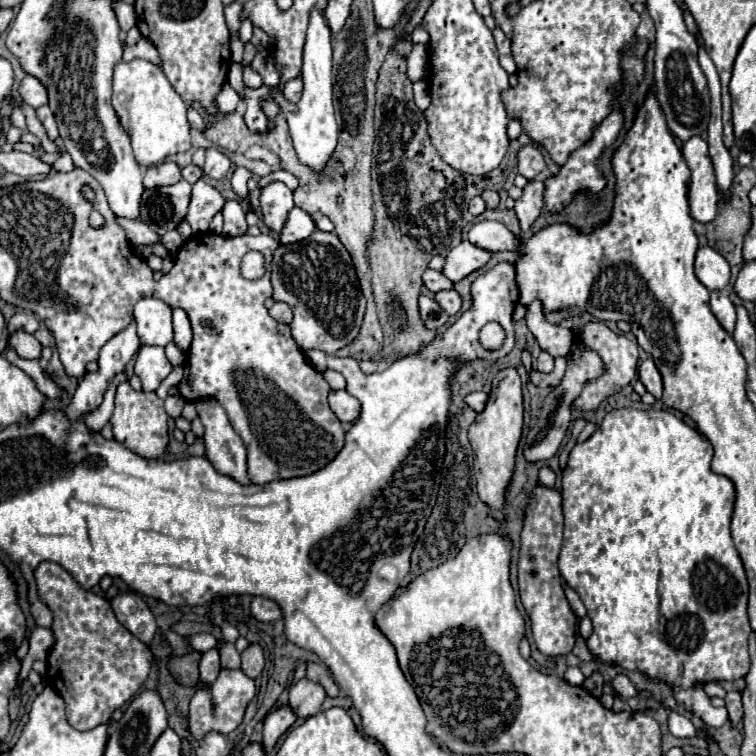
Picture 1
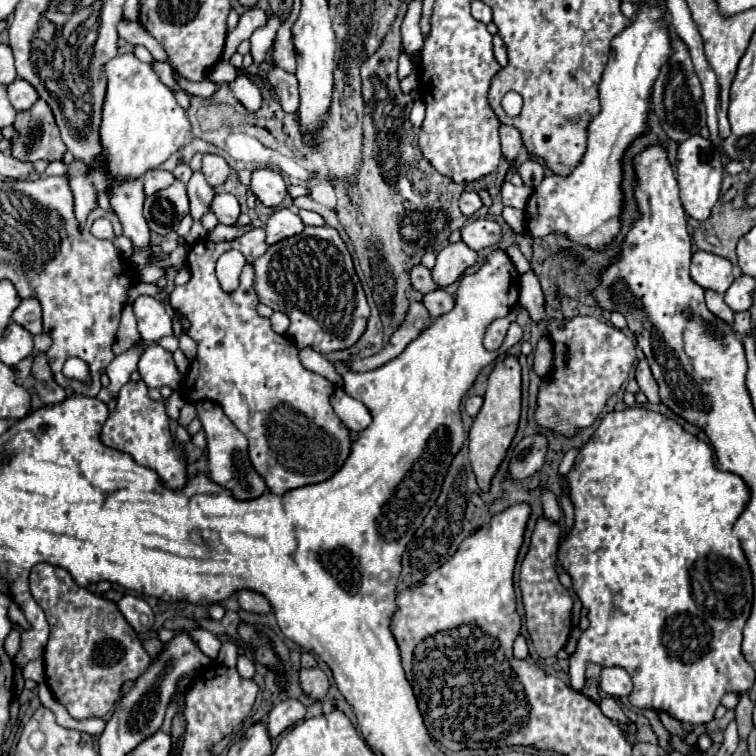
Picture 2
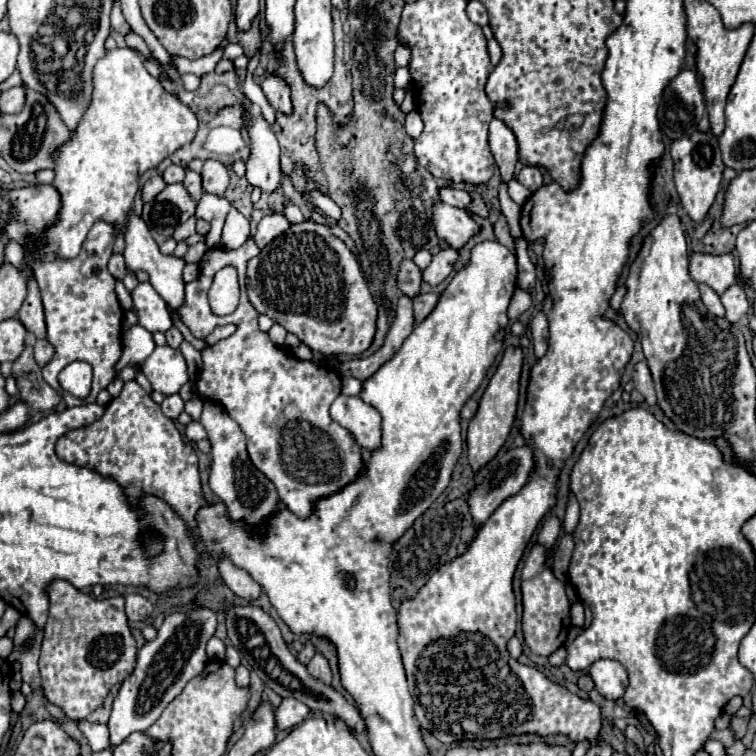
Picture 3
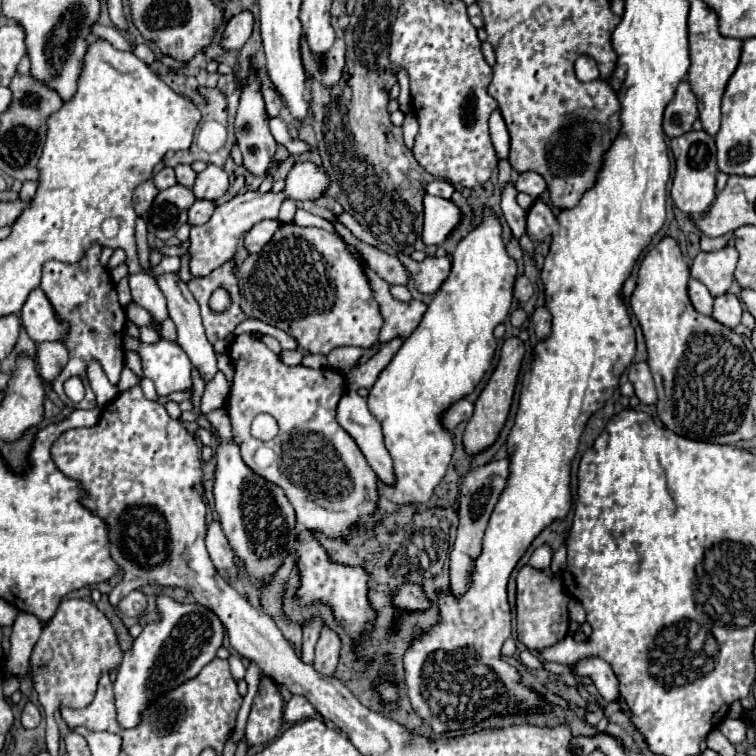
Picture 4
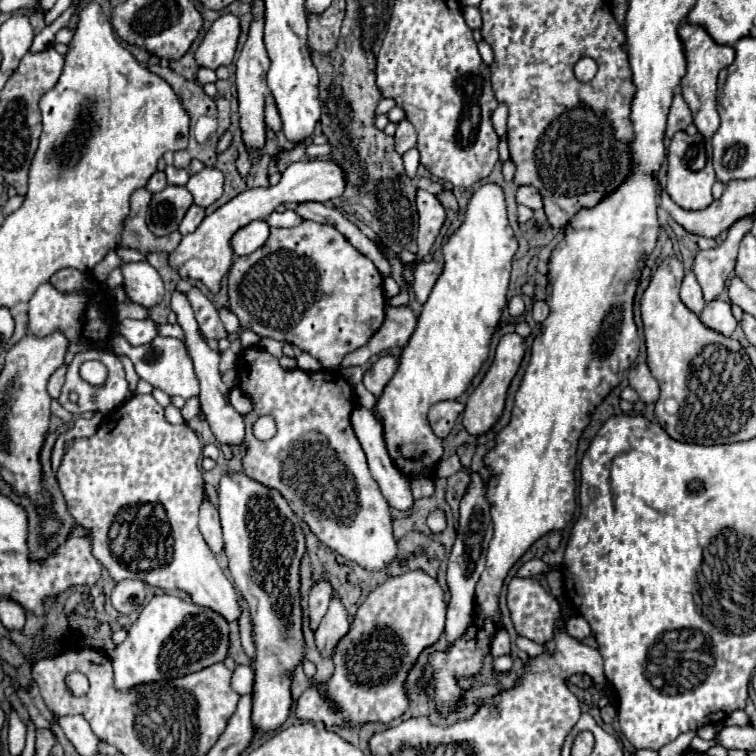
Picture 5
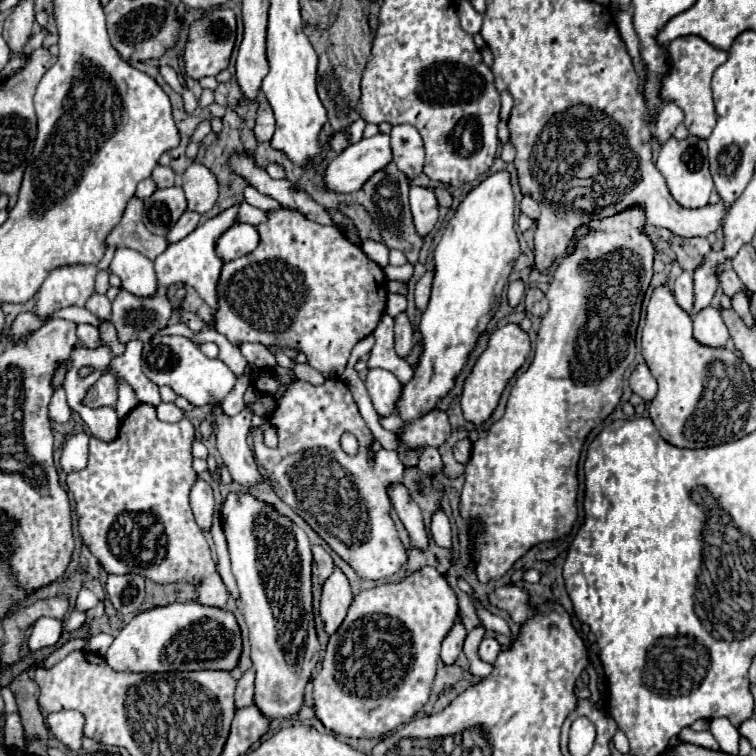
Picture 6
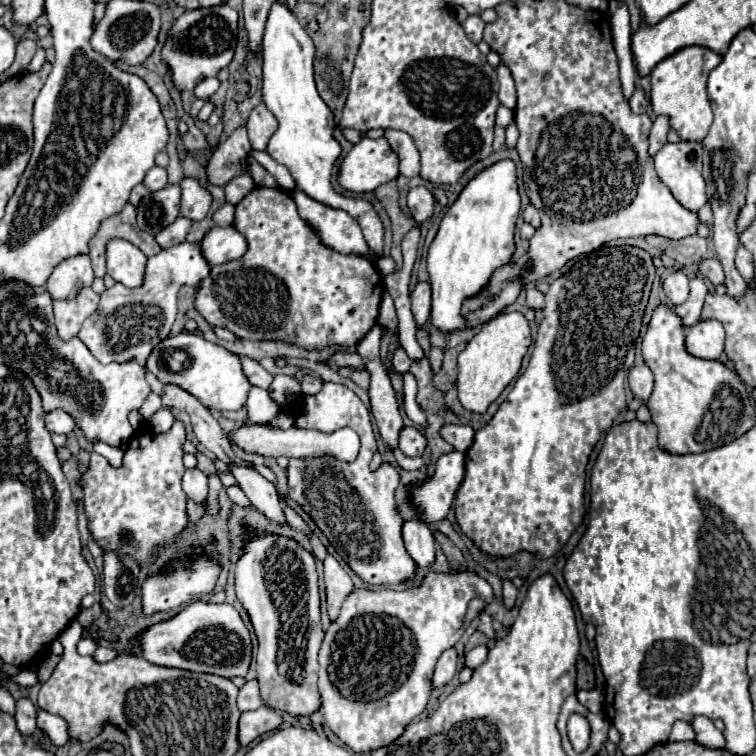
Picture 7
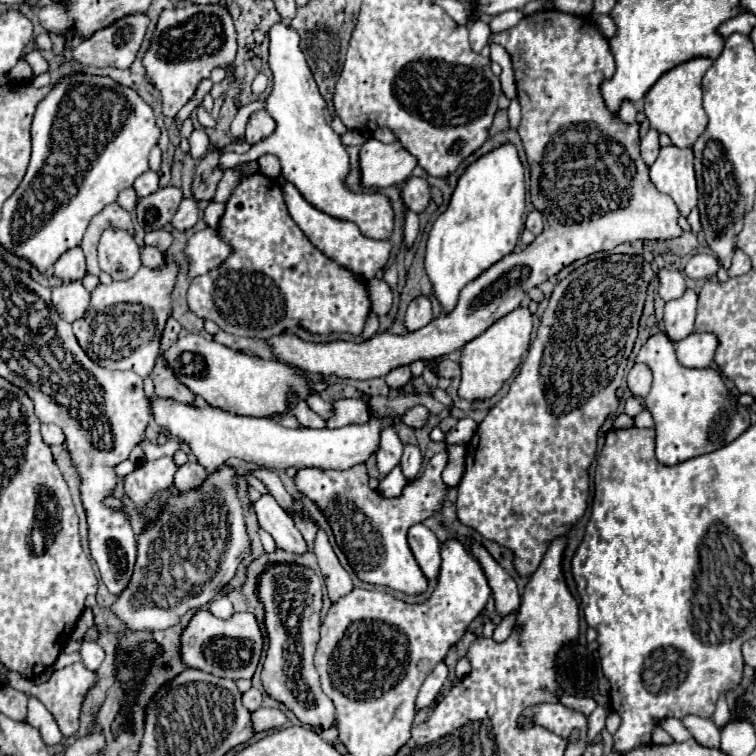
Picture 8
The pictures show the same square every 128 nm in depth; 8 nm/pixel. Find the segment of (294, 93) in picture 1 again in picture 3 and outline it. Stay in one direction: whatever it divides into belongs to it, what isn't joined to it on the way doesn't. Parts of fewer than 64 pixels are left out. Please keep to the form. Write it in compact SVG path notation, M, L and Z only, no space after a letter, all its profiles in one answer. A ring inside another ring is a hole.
M268 74L262 80L262 90L270 102L270 106L278 112L290 114L292 112L292 100L290 100L290 84L278 76L278 74Z

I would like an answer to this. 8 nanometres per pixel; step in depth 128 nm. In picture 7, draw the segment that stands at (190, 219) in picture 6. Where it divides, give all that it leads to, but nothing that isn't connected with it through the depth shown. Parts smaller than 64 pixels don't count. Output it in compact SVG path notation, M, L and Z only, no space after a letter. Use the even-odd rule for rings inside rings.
M180 216L180 218L176 218L176 222L172 222L168 228L164 228L164 230L160 230L160 232L156 234L156 242L158 242L162 248L176 246L176 244L184 242L190 226L192 226L192 220Z

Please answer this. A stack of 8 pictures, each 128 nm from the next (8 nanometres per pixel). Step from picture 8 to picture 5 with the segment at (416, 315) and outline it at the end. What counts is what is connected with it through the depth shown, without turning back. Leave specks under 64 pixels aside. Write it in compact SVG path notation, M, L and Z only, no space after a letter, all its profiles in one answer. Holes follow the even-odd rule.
M416 262L416 264L410 264L412 266L412 274L414 274L414 282L412 282L412 288L414 288L414 294L416 294L416 300L418 302L426 302L438 276L442 274L442 268L444 264L442 262Z

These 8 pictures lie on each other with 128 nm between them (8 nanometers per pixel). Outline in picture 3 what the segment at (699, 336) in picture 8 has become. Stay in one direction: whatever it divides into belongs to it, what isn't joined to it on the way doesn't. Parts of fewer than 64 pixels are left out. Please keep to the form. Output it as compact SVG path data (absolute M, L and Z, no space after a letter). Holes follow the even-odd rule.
M740 284L730 286L722 296L720 296L724 308L726 308L726 318L734 324L738 320L742 320L750 308L750 302L746 298L746 292Z

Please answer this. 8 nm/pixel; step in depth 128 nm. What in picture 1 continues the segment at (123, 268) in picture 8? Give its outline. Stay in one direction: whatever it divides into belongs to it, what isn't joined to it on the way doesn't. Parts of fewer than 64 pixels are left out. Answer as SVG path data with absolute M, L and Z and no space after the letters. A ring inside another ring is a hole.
M142 298L134 308L142 344L166 346L172 342L172 308L158 298Z

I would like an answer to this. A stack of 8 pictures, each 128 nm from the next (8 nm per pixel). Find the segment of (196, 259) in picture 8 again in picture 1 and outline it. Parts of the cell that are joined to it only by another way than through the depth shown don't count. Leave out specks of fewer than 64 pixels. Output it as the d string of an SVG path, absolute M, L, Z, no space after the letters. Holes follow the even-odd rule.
M292 208L292 212L288 214L288 224L284 226L284 232L280 234L280 242L294 244L294 242L310 238L316 230L318 228L308 212L304 212L302 208Z

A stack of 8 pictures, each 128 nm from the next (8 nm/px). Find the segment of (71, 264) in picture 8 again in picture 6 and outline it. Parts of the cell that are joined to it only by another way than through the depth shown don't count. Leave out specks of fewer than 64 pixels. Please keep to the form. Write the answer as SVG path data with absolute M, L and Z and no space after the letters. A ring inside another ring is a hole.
M68 266L56 268L38 290L36 300L36 316L40 320L50 318L56 310L68 306L84 308L86 300L94 294L94 278L98 266Z

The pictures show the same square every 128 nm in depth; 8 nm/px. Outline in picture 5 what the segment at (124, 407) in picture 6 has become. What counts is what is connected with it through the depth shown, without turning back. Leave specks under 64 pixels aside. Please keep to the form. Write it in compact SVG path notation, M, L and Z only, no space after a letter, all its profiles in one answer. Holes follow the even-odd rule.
M88 350L88 352L78 352L78 354L74 356L74 360L70 362L68 372L66 372L66 382L64 382L64 388L62 388L62 394L60 394L58 402L60 402L68 412L72 412L72 414L84 414L84 412L102 412L102 414L106 414L106 412L114 410L114 408L118 408L130 394L132 394L132 392L128 390L128 384L126 384L126 378L124 378L124 368L122 368L120 358L118 358L114 352L110 352L110 350ZM84 360L100 360L100 362L108 368L108 380L106 380L106 386L104 386L104 388L94 388L94 386L86 384L86 382L78 376L78 368L80 368L80 364L82 364ZM72 390L78 392L78 396L80 396L76 404L72 404L72 402L68 400L68 394L70 394Z

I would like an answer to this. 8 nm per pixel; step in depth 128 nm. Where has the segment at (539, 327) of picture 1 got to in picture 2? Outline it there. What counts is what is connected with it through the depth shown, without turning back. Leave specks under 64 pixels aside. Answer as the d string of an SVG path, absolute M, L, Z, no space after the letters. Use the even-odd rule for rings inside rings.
M526 272L520 278L520 306L524 306L532 318L532 322L542 322L546 318L544 312L544 296L540 290L540 282L534 276L534 272Z

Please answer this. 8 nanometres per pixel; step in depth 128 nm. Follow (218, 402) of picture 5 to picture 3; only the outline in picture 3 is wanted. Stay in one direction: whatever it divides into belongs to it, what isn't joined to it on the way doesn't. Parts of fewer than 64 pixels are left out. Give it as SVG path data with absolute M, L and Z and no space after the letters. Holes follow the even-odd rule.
M134 210L128 212L126 218L126 232L124 232L124 240L126 240L126 250L124 250L124 258L126 258L126 268L130 272L138 272L144 270L150 276L150 284L154 286L154 290L166 300L166 304L170 308L178 308L184 302L184 282L182 282L182 270L184 270L184 258L176 258L176 256L166 256L160 252L156 240L152 238L146 222L136 216Z

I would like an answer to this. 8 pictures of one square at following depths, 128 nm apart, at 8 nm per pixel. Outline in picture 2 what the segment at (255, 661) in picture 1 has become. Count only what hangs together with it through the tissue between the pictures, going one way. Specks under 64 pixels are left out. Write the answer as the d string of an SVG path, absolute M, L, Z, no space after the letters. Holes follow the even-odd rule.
M240 656L240 658L238 658L238 672L240 672L242 678L252 678L254 672L256 672L254 662L252 662L250 658L246 658L246 656Z

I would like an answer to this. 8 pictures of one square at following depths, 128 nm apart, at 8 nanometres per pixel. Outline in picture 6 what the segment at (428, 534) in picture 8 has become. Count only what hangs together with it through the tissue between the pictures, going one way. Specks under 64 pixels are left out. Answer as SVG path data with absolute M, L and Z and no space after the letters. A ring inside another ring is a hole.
M400 482L396 484L390 484L386 488L388 496L390 496L390 502L394 506L394 510L398 512L402 524L406 526L408 534L410 534L410 540L412 540L412 546L416 548L424 548L428 544L428 538L426 538L426 530L424 530L424 522L422 522L422 514L420 514L420 508L418 504L414 502L414 498L410 496L408 488Z

